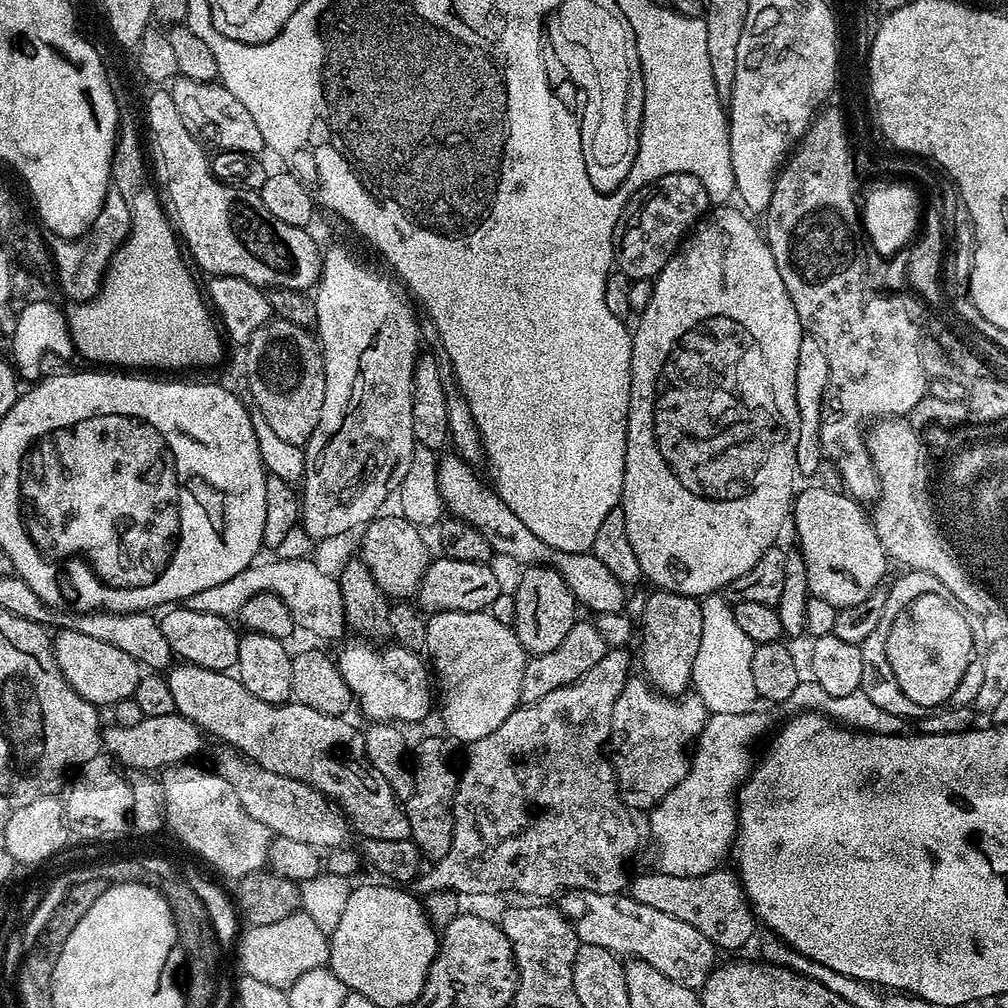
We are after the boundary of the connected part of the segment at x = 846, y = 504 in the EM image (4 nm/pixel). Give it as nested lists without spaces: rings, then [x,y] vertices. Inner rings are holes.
[[[804,488],[795,493],[790,513],[791,523],[796,523],[796,540],[798,550],[806,562],[806,578],[808,579],[809,593],[822,602],[830,602],[835,608],[858,606],[858,602],[866,602],[866,598],[881,587],[880,579],[888,572],[890,557],[885,552],[882,542],[869,513],[862,509],[861,501],[853,500],[843,491],[835,492],[832,488]]]

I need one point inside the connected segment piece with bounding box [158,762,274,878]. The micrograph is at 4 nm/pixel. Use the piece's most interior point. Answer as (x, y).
(204, 813)

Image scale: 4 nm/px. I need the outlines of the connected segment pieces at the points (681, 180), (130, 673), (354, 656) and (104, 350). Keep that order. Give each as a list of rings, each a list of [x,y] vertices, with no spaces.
[[[679,172],[658,178],[648,185],[643,195],[629,200],[618,218],[612,235],[615,267],[629,281],[652,280],[668,264],[668,259],[676,253],[709,208],[706,186],[702,186],[694,174]]]
[[[68,626],[65,632],[55,633],[52,649],[58,670],[71,688],[82,698],[86,698],[86,702],[97,706],[111,706],[135,697],[136,687],[142,679],[142,666],[134,658],[130,658],[130,654],[118,650],[118,646],[98,642],[98,638],[78,634],[75,626]]]
[[[356,642],[360,644],[348,644],[344,649],[340,652],[340,658],[338,656],[338,667],[340,670],[340,674],[344,681],[346,682],[346,686],[350,686],[350,690],[352,691],[354,697],[355,707],[358,709],[360,707],[360,712],[365,716],[365,721],[368,722],[399,722],[401,725],[409,726],[408,724],[412,724],[415,720],[424,720],[428,716],[428,711],[433,711],[434,708],[434,684],[430,679],[430,668],[427,663],[424,664],[420,659],[422,659],[421,653],[419,652],[411,652],[410,650],[406,650],[405,648],[401,648],[399,646],[391,646],[392,648],[380,648],[384,646],[377,646],[372,642]]]
[[[131,225],[130,234],[120,245],[107,272],[104,273],[99,296],[93,300],[73,303],[72,309],[67,309],[73,349],[79,355],[81,352],[86,359],[93,360],[96,363],[93,365],[111,366],[116,370],[208,368],[211,364],[218,363],[224,352],[225,341],[202,295],[201,285],[200,288],[197,285],[197,277],[193,275],[190,278],[182,278],[182,270],[162,270],[162,266],[168,264],[152,262],[152,234],[136,234],[136,228]]]

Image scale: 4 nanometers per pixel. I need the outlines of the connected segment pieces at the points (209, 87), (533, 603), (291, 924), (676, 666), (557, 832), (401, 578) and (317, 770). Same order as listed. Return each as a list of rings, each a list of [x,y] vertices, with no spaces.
[[[177,75],[171,81],[170,91],[174,98],[174,107],[178,110],[178,118],[182,118],[182,126],[190,130],[190,134],[198,143],[219,152],[244,152],[260,154],[266,145],[262,138],[262,130],[258,130],[258,122],[250,115],[250,110],[230,94],[223,84],[213,82],[194,82],[190,78]]]
[[[528,566],[523,569],[520,581],[514,587],[516,598],[516,623],[514,631],[518,642],[525,653],[537,656],[550,654],[555,650],[562,638],[570,634],[570,626],[578,619],[578,605],[574,594],[570,594],[570,586],[562,582],[562,574],[558,574],[547,566]]]
[[[303,910],[290,914],[290,918],[270,922],[267,926],[245,927],[238,940],[239,971],[250,978],[258,978],[258,982],[266,982],[269,986],[286,990],[294,986],[294,982],[298,982],[302,974],[327,965],[329,939],[329,933],[318,930],[316,923],[310,919],[310,914]]]
[[[659,590],[644,604],[644,613],[638,616],[638,624],[644,627],[644,641],[640,644],[638,664],[644,667],[643,679],[647,680],[663,696],[682,696],[689,691],[694,670],[694,658],[698,654],[698,642],[702,642],[702,610],[700,600]]]
[[[609,647],[606,654],[593,668],[586,670],[582,678],[578,678],[573,684],[562,686],[546,694],[546,698],[538,698],[533,704],[521,704],[494,730],[486,734],[486,738],[478,738],[478,742],[467,745],[468,757],[464,760],[464,769],[461,767],[456,782],[456,796],[452,799],[452,841],[450,850],[442,859],[431,865],[432,869],[425,871],[416,877],[414,888],[417,893],[427,894],[434,890],[450,890],[461,897],[467,896],[492,896],[495,892],[521,892],[524,898],[552,898],[571,890],[594,894],[623,893],[630,880],[630,872],[624,869],[624,863],[632,856],[636,848],[636,824],[632,821],[633,813],[626,807],[620,797],[620,787],[616,785],[616,769],[613,768],[611,759],[606,755],[606,745],[612,735],[612,711],[614,702],[618,702],[618,694],[622,692],[622,686],[630,679],[628,672],[634,668],[634,656],[628,648]]]
[[[381,514],[375,520],[364,525],[360,540],[359,559],[374,574],[374,582],[384,591],[384,595],[396,602],[404,602],[415,597],[420,591],[420,583],[430,563],[428,544],[424,541],[425,534],[402,515],[387,516]]]
[[[173,663],[167,669],[166,679],[170,686],[170,695],[174,697],[176,712],[197,724],[201,732],[209,737],[217,736],[221,745],[235,748],[247,760],[253,760],[258,766],[266,766],[266,770],[274,770],[274,774],[286,774],[286,778],[298,778],[298,782],[314,786],[314,790],[336,802],[348,817],[348,823],[359,835],[361,832],[361,837],[370,840],[409,839],[408,816],[401,801],[396,799],[394,790],[390,790],[386,778],[382,778],[382,774],[378,774],[378,770],[374,770],[374,766],[368,761],[363,731],[359,727],[356,729],[348,718],[318,714],[318,710],[310,710],[310,706],[295,702],[262,702],[262,698],[254,698],[254,694],[250,694],[250,690],[246,690],[246,686],[242,686],[242,682],[235,675],[206,670],[197,664]]]

